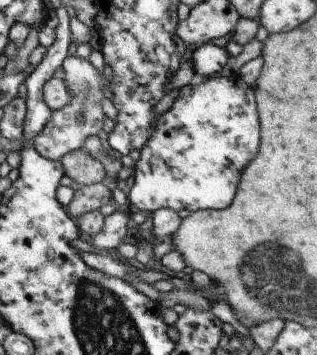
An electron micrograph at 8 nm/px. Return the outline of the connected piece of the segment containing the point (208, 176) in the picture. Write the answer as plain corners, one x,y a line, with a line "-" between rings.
209,77
205,78
200,84
191,83
179,89
178,96
172,101
171,107
163,114
156,117
156,124
149,138
148,144
139,150
139,158
133,162
133,184
126,189
127,204
131,204
139,211
154,212
157,209
170,209
173,211
183,211
188,209
190,212
199,211
199,209
227,209
231,207
237,191
239,191
239,183
241,183
241,175
243,169
259,155
261,149
261,121
259,121
259,111
257,111
257,101
255,101
255,91
239,77

